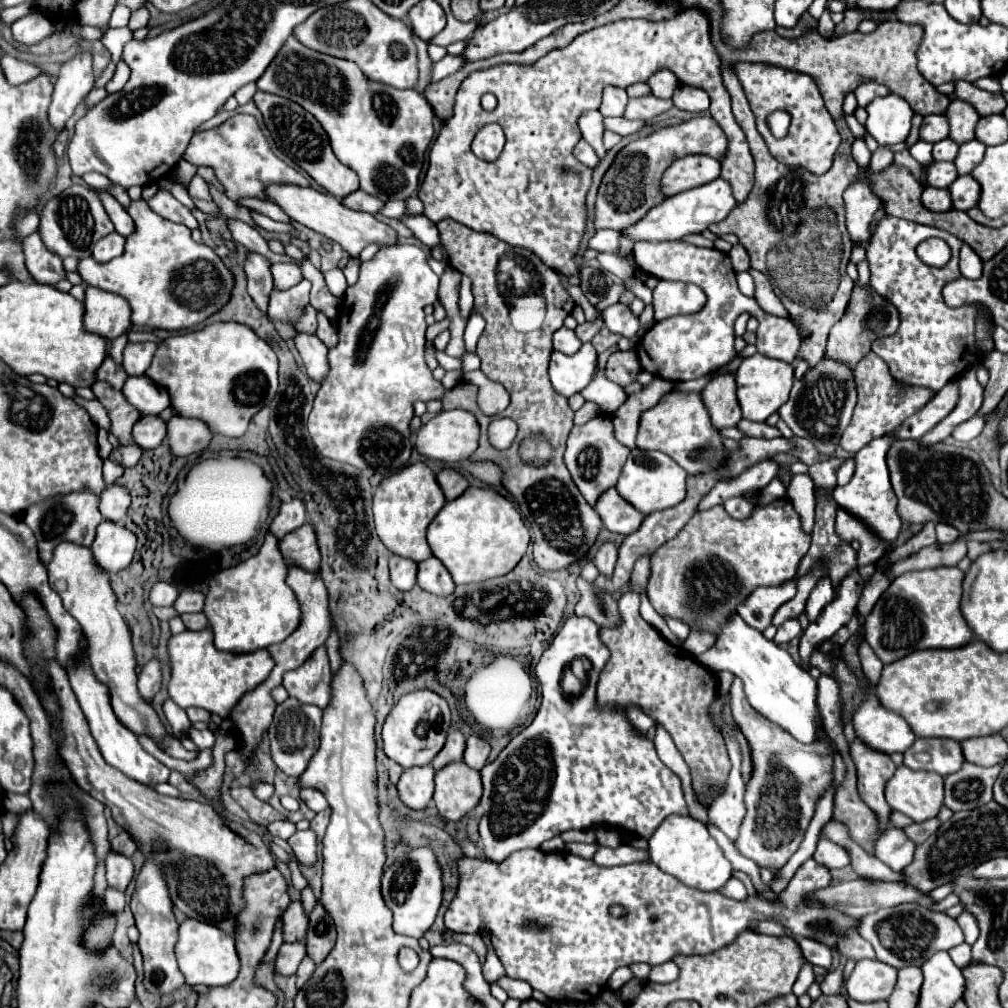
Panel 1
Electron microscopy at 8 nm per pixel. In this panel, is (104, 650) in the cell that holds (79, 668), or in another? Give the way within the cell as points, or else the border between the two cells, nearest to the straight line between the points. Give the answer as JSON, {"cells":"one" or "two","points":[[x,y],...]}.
{"cells":"two","points":[[82,633],[85,634],[88,642],[89,658],[93,672],[103,684],[109,685],[113,710],[116,712],[117,718],[130,730]]}

